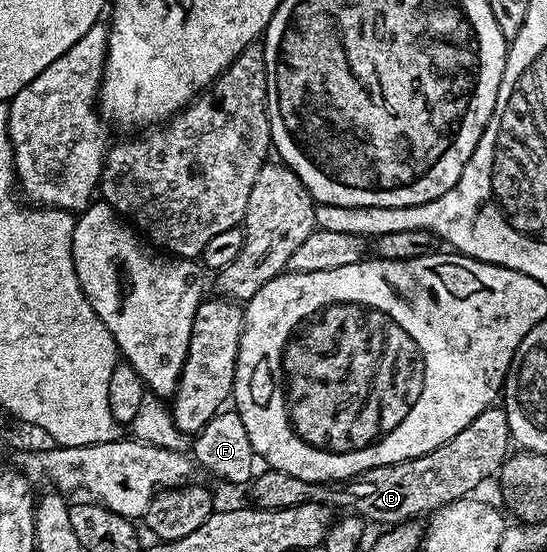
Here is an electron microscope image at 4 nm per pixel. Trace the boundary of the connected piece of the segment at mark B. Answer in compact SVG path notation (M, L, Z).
M493 406L482 410L466 430L454 434L450 442L438 446L434 451L422 454L413 460L371 468L366 473L353 476L351 480L329 480L323 484L294 478L277 468L265 467L251 481L251 503L257 508L282 510L299 504L326 504L333 509L347 510L363 516L365 521L380 526L406 524L415 521L416 516L433 514L450 502L463 500L477 490L483 480L499 473L500 467L510 455L508 444L513 443L510 422L506 422L503 407Z

